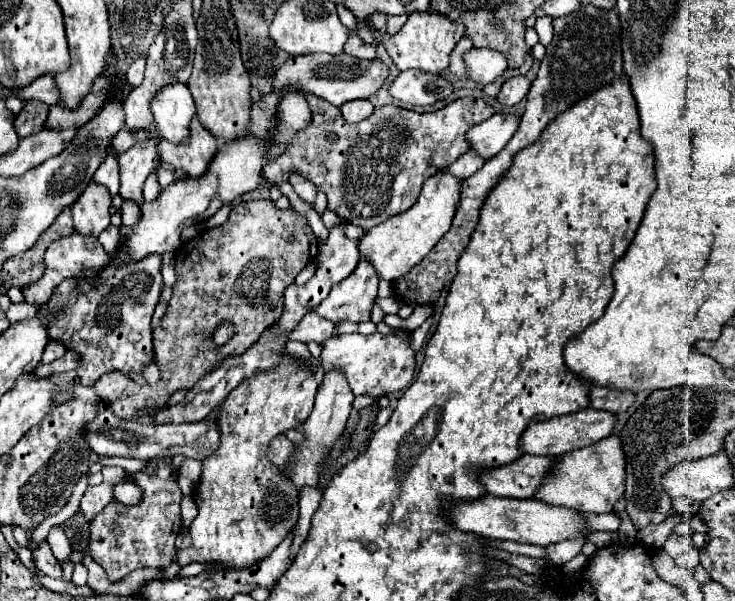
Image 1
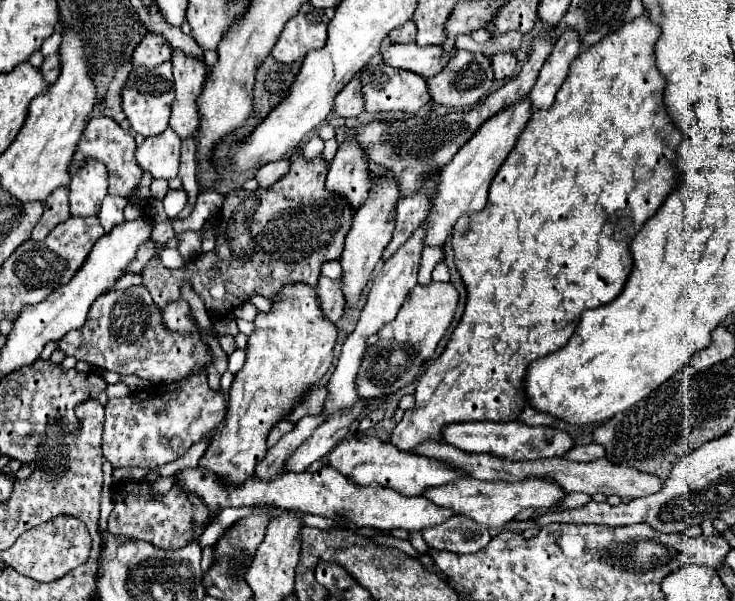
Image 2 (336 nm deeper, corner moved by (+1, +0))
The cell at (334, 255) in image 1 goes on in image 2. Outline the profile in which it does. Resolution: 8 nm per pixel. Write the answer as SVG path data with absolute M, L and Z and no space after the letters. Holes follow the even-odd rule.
M346 139L340 143L330 163L326 187L344 195L354 209L366 201L370 171L366 167L366 155L356 139Z

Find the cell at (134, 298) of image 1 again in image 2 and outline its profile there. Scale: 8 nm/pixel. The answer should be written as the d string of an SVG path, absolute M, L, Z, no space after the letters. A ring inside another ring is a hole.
M142 285L126 291L108 291L102 299L96 299L86 317L86 327L66 333L66 337L60 339L60 349L78 361L110 369L118 375L134 373L150 383L184 379L190 371L206 369L214 361L210 347L198 333L174 333L164 325L160 309Z

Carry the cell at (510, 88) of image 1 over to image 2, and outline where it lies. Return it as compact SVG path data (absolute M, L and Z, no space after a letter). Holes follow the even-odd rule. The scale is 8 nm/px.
M498 53L490 59L490 63L492 63L492 69L494 69L494 77L506 79L516 69L516 55L514 53Z

